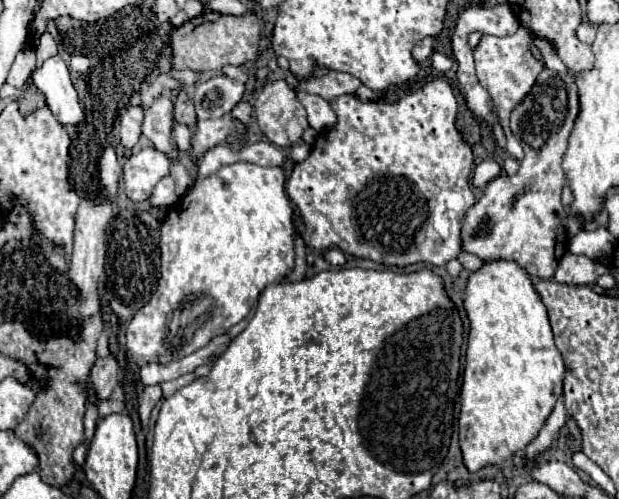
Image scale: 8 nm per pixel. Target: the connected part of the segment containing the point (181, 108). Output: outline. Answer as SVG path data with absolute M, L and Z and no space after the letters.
M183 90L179 92L179 96L174 103L174 119L181 124L187 124L189 128L193 128L197 124L197 114L195 114L195 108L193 108L193 100Z

